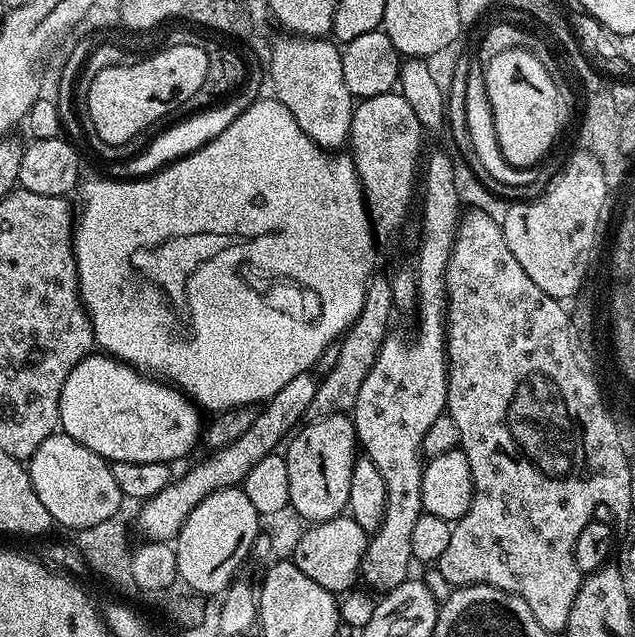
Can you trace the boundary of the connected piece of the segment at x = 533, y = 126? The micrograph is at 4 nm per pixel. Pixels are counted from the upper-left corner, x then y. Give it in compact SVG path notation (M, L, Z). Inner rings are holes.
M501 52L485 63L488 100L495 118L496 140L504 159L514 166L537 167L541 158L556 146L559 137L558 90L544 64L528 59L527 53Z

